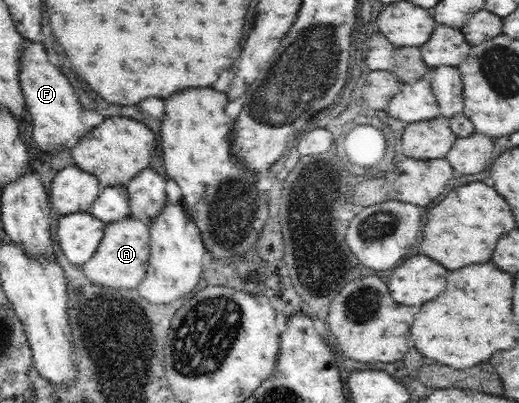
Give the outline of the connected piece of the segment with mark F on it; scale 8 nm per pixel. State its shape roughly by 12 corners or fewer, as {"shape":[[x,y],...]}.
{"shape":[[25,40],[18,78],[42,151],[74,147],[86,127],[80,103]]}

